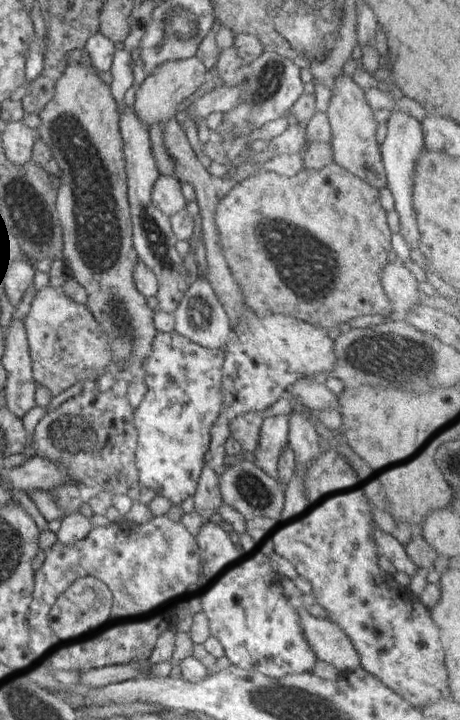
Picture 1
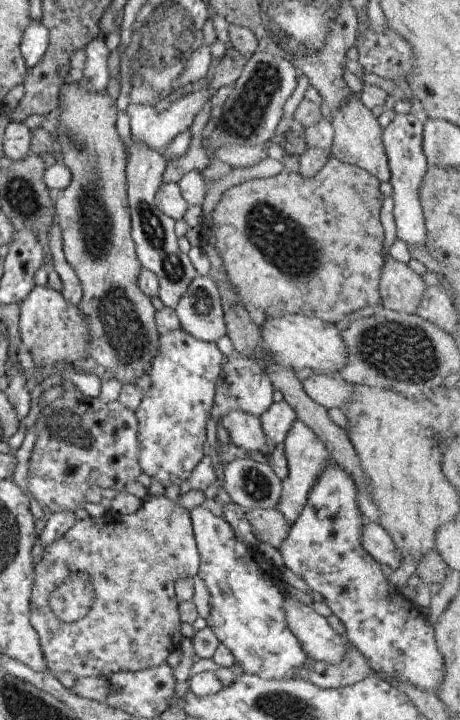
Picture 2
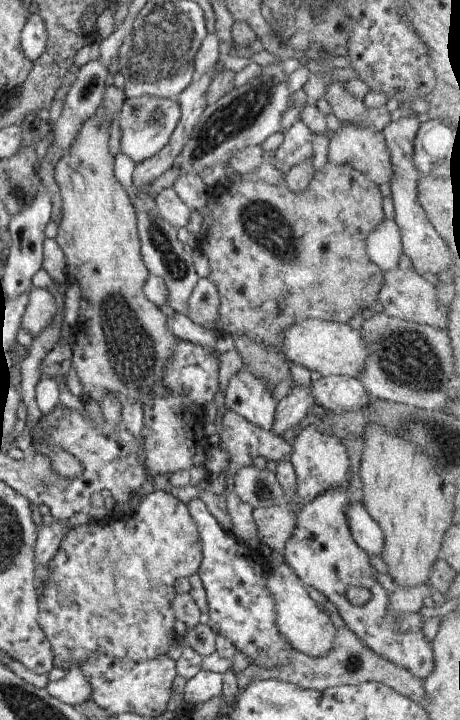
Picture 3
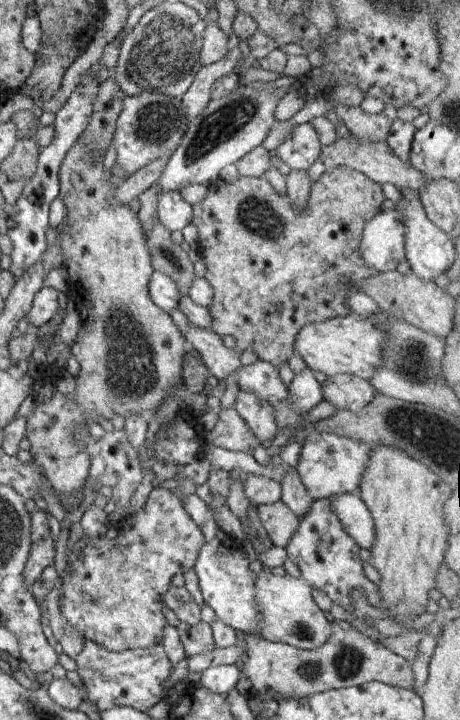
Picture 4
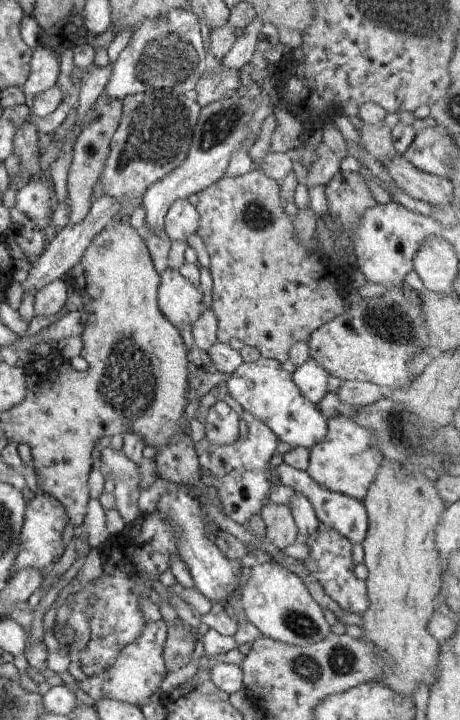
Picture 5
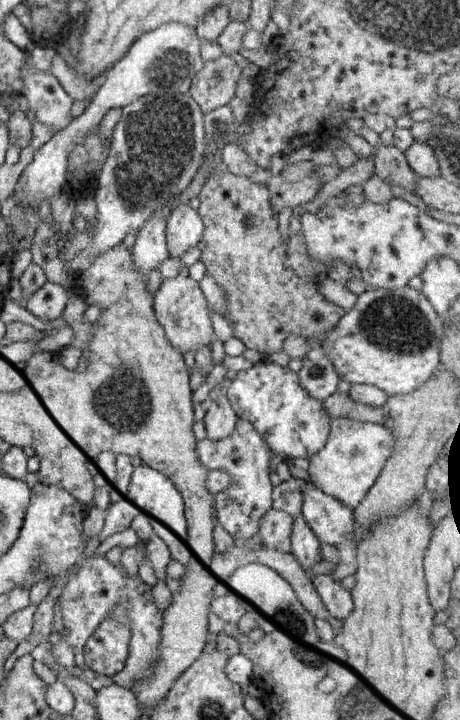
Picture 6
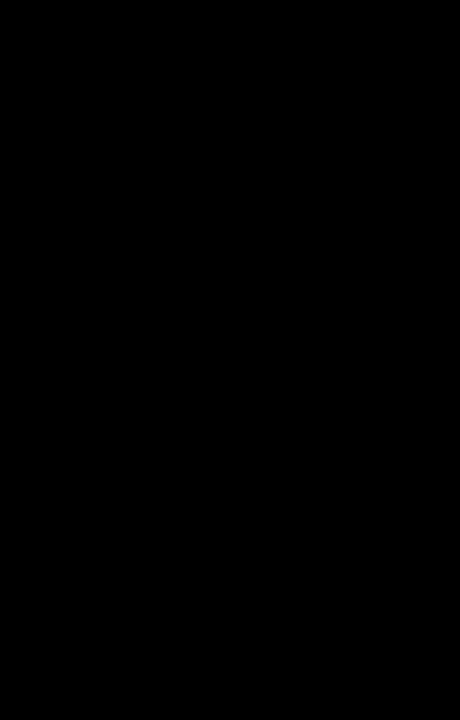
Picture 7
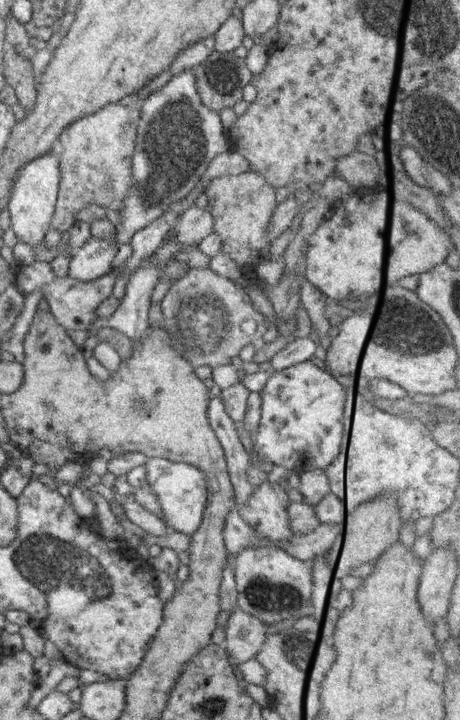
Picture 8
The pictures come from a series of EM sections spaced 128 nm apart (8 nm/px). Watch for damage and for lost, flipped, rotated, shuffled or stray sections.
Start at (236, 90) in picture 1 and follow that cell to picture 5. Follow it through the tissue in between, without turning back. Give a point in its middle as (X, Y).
(157, 127)

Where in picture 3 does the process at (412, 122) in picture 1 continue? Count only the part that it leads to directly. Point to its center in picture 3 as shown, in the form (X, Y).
(429, 252)

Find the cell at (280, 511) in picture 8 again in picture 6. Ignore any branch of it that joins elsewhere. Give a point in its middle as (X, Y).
(244, 455)

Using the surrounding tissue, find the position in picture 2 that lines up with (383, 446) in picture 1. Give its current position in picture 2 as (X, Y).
(376, 434)

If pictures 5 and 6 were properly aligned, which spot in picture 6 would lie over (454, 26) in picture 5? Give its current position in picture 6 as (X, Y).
(452, 28)

